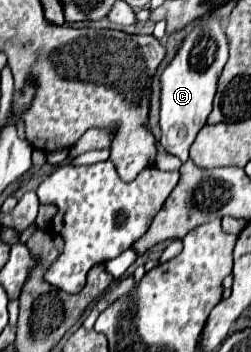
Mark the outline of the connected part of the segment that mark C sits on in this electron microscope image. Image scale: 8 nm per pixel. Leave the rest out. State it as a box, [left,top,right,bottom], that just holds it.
[160,20,228,163]

